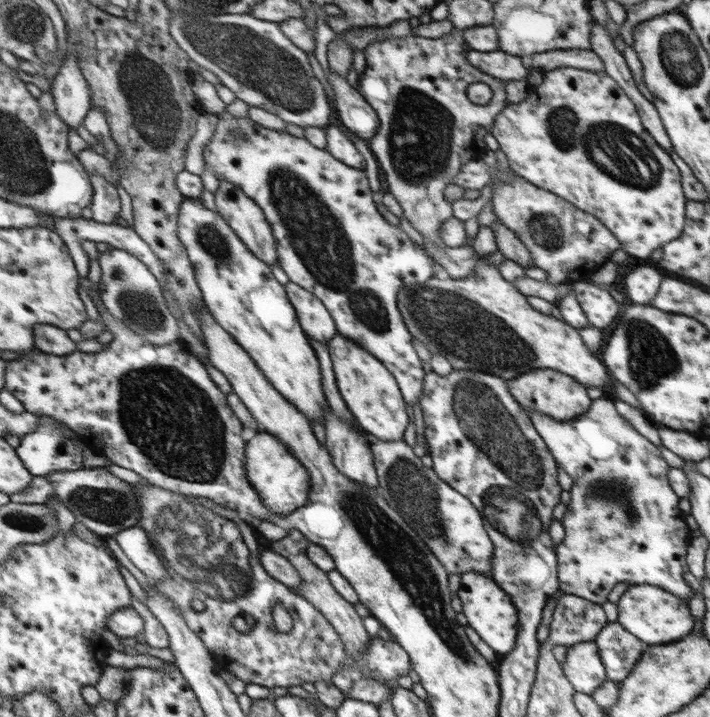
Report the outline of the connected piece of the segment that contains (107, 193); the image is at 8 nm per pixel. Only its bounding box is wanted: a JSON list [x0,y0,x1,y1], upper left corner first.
[90,174,122,225]

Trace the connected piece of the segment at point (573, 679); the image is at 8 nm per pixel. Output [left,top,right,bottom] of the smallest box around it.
[562,641,607,695]

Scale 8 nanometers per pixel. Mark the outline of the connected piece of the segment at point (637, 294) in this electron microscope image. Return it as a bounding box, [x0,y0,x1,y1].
[624,266,662,304]

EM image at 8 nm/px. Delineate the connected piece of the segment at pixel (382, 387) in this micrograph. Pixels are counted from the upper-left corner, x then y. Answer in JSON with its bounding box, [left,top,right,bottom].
[327,335,411,442]

